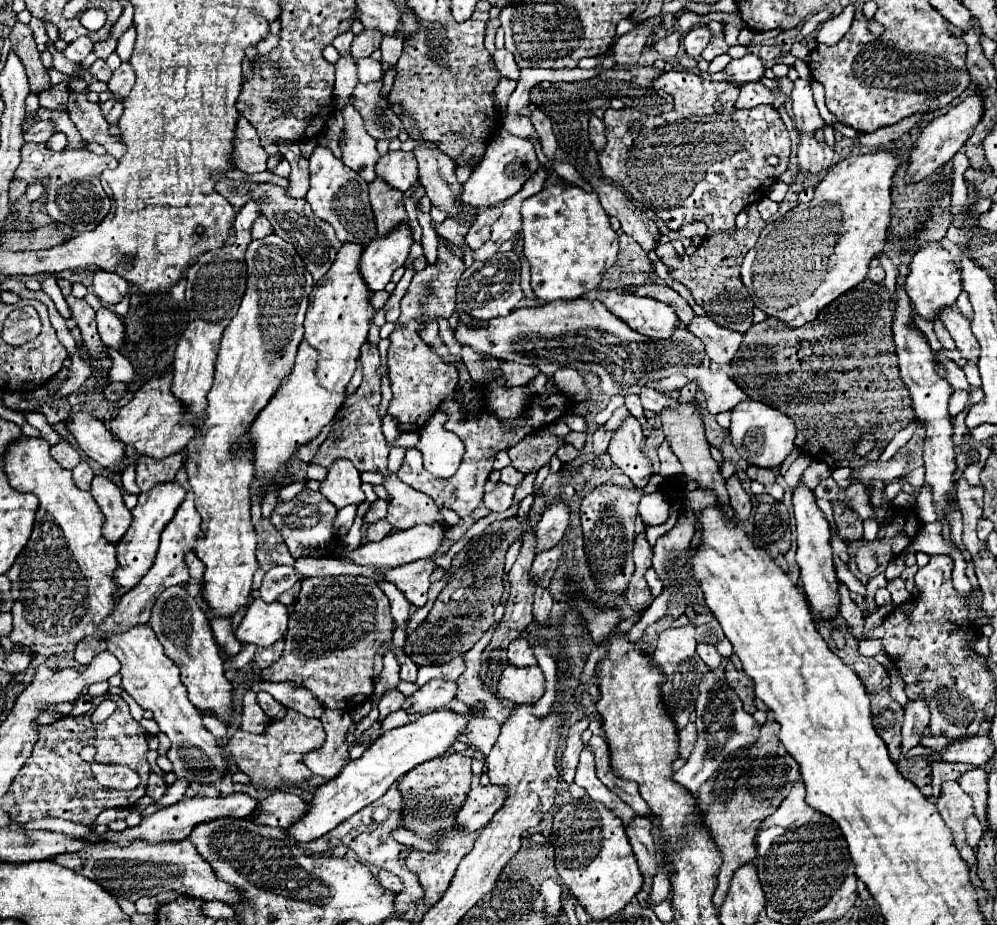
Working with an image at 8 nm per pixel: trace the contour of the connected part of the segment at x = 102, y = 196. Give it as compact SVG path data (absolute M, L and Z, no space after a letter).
M27 142L21 150L21 164L15 172L17 180L23 180L27 184L33 184L35 180L47 180L47 202L45 210L55 222L63 222L71 226L77 232L87 232L91 228L97 228L101 220L109 212L109 196L101 188L99 176L105 168L115 168L117 160L111 154L97 156L89 150L63 150L63 152L51 152L45 144L33 144Z

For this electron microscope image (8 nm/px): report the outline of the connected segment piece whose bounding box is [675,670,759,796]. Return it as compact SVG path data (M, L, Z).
M709 670L703 680L699 682L699 696L695 700L695 714L697 714L697 730L699 740L695 744L695 750L687 764L675 772L675 782L691 788L693 796L697 796L699 786L717 770L717 766L723 762L723 758L739 748L749 746L759 736L759 724L751 714L743 710L743 704L739 696L733 692L733 688L727 684L725 678L715 676L713 670Z

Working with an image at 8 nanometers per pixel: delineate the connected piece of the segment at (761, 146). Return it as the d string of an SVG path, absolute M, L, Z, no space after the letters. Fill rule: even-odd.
M665 72L655 80L655 88L673 96L673 110L661 116L649 116L643 112L631 112L629 106L615 112L613 108L605 110L605 138L607 144L599 152L599 166L601 172L621 184L623 192L645 210L651 210L659 220L667 224L669 230L681 230L683 224L701 220L713 232L731 230L735 226L735 216L747 208L749 204L765 198L769 186L779 178L789 164L789 132L785 130L779 112L771 106L757 106L751 110L735 108L739 86L735 82L713 82L705 80L693 72ZM721 104L721 110L715 108ZM631 122L639 122L641 130L633 134L629 130ZM767 154L777 154L779 164L769 166L765 164ZM743 168L747 172L745 180L737 180L737 170Z

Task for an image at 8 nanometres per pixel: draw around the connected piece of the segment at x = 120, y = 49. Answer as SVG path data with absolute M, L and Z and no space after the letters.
M129 28L117 42L117 54L123 62L129 62L131 58L131 50L133 50L133 44L135 44L135 30Z

